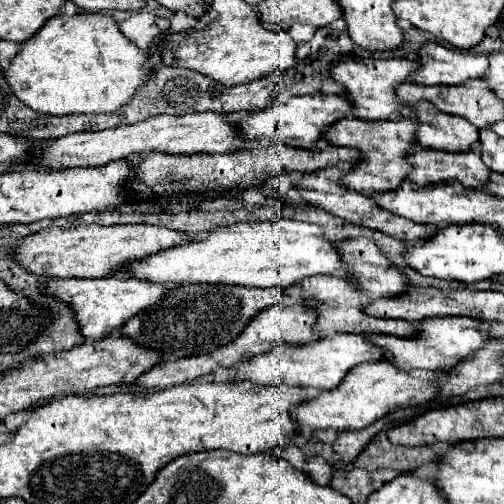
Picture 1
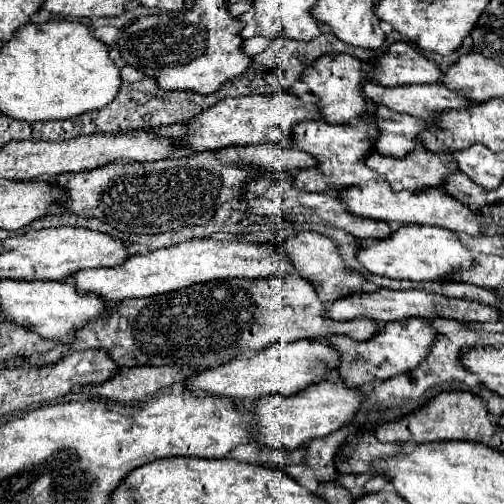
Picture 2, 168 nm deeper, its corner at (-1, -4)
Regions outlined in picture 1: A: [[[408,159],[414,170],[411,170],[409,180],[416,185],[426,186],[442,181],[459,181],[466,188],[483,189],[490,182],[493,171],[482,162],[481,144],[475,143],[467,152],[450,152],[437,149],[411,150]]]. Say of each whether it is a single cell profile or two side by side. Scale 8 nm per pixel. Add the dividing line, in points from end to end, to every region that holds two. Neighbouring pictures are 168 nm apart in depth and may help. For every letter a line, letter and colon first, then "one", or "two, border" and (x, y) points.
A: one

